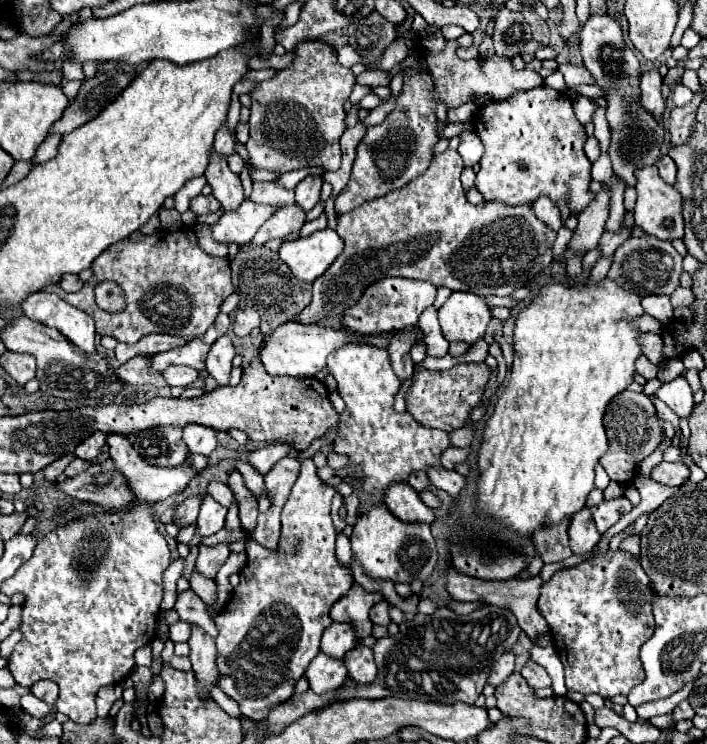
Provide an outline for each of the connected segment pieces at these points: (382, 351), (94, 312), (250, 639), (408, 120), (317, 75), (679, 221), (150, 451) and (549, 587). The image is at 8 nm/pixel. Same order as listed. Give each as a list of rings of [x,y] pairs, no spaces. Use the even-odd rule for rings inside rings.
[[[348,342],[336,348],[328,356],[330,374],[338,382],[338,394],[346,402],[346,410],[340,414],[340,432],[334,440],[334,452],[350,456],[350,466],[360,464],[364,470],[362,480],[362,512],[370,506],[380,504],[384,498],[384,488],[390,482],[404,482],[414,470],[424,470],[426,466],[440,466],[440,454],[450,446],[448,434],[444,430],[434,430],[418,424],[408,412],[394,412],[394,394],[400,388],[390,356],[386,348],[364,342]]]
[[[136,230],[128,240],[106,248],[90,268],[94,276],[74,294],[64,292],[58,284],[48,284],[44,290],[58,294],[68,304],[92,316],[98,334],[108,334],[118,342],[128,344],[160,330],[174,330],[172,334],[186,338],[186,342],[200,338],[214,324],[222,300],[234,292],[230,262],[226,258],[216,260],[202,252],[196,244],[194,230],[168,232],[168,242],[158,234],[146,236]],[[104,280],[112,280],[122,288],[126,300],[126,308],[122,312],[106,312],[98,308],[94,288]]]
[[[304,458],[300,476],[282,510],[282,538],[278,550],[272,552],[264,546],[258,546],[254,540],[248,542],[246,548],[248,562],[240,572],[240,584],[234,590],[230,602],[218,614],[218,618],[212,620],[208,616],[206,604],[192,588],[180,592],[174,604],[174,610],[178,612],[180,620],[198,624],[210,636],[216,636],[216,628],[218,628],[218,636],[216,636],[216,648],[218,648],[216,664],[220,670],[218,684],[230,698],[238,702],[242,714],[252,720],[264,720],[270,714],[270,710],[274,710],[278,704],[286,702],[294,694],[296,682],[304,676],[310,660],[320,652],[320,638],[324,628],[332,624],[332,618],[328,616],[330,606],[340,596],[344,596],[344,592],[348,592],[354,582],[352,570],[342,566],[334,552],[336,530],[330,518],[330,506],[336,494],[338,494],[336,488],[326,484],[318,476],[312,458]]]
[[[448,40],[446,50],[440,56],[420,56],[420,72],[414,74],[406,70],[404,88],[398,96],[396,112],[400,114],[400,124],[378,124],[370,126],[364,140],[358,146],[358,154],[354,160],[352,176],[348,188],[344,188],[342,196],[336,198],[336,212],[352,212],[362,206],[366,200],[374,200],[386,196],[392,190],[404,188],[410,180],[418,178],[432,160],[432,146],[438,142],[436,132],[436,116],[434,106],[438,100],[444,100],[448,108],[456,108],[470,100],[472,94],[490,94],[494,100],[504,100],[520,90],[530,90],[540,86],[544,80],[538,72],[532,70],[514,70],[510,60],[494,56],[490,60],[474,58],[460,60],[456,56],[456,42]]]
[[[300,42],[294,64],[280,70],[274,80],[260,82],[252,96],[250,140],[246,150],[256,168],[268,172],[290,172],[308,166],[326,170],[340,168],[340,136],[346,130],[344,100],[354,86],[354,74],[340,66],[332,48],[322,42]]]
[[[648,166],[648,168],[640,168],[640,172],[636,172],[636,192],[638,192],[638,200],[636,200],[636,208],[634,208],[634,222],[636,226],[640,226],[646,234],[652,234],[660,240],[676,240],[676,238],[684,238],[684,218],[682,218],[682,196],[678,190],[674,190],[674,186],[664,184],[664,180],[660,180],[660,174],[656,172],[656,166]]]
[[[150,428],[148,432],[140,432],[134,440],[134,450],[148,464],[160,468],[174,468],[188,456],[180,428]]]
[[[608,550],[604,556],[584,560],[582,564],[556,572],[546,584],[542,584],[538,610],[546,618],[552,644],[560,656],[566,670],[566,688],[580,694],[600,694],[602,698],[612,698],[616,694],[628,694],[640,680],[644,680],[644,670],[640,662],[640,644],[648,640],[654,632],[652,616],[652,596],[650,580],[644,574],[638,558],[628,552]]]

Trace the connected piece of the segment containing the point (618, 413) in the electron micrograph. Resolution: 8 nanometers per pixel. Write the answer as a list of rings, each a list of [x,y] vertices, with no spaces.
[[[630,390],[620,392],[608,404],[604,414],[604,428],[608,434],[608,452],[600,458],[600,464],[606,468],[610,480],[620,484],[628,484],[636,474],[636,464],[640,464],[646,456],[650,456],[662,440],[662,424],[656,416],[652,400],[644,394],[636,394]]]

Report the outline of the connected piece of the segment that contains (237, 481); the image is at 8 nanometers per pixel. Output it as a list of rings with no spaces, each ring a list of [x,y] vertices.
[[[232,472],[228,486],[234,490],[234,496],[240,506],[240,522],[246,532],[252,532],[256,528],[256,518],[258,518],[258,500],[256,496],[244,486],[240,472]]]

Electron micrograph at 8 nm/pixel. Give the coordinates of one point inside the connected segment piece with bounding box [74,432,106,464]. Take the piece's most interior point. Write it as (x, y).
(89, 450)

